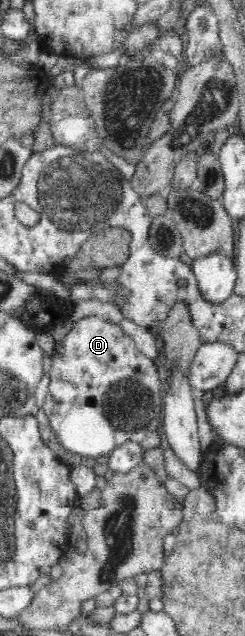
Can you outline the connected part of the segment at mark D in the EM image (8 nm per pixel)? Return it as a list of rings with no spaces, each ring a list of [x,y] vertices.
[[[98,315],[83,317],[74,322],[70,331],[54,346],[49,372],[48,393],[43,402],[52,430],[59,443],[72,454],[97,459],[108,456],[123,443],[140,443],[160,428],[163,395],[159,372],[152,358],[144,355],[118,324]]]

